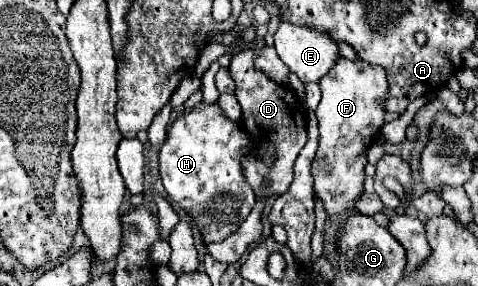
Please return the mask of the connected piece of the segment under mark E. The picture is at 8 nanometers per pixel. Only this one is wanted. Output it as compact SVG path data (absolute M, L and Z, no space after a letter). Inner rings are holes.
M281 21L279 29L275 31L275 51L277 51L279 59L291 69L291 73L295 73L303 83L319 81L333 67L335 59L339 57L337 41L333 41L329 35L321 35L319 31L315 31L311 27L293 25L289 21Z

